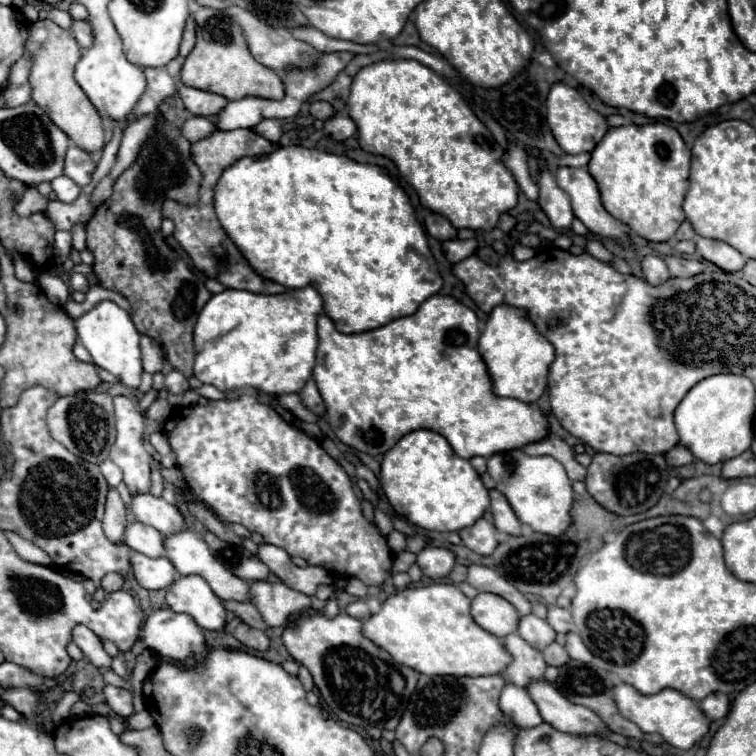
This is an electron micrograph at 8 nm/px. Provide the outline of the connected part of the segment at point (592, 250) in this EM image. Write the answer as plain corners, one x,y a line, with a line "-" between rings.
589,239
589,241
587,241
587,253
593,255
595,259
607,263
607,265
613,263
613,255
603,247
603,243
601,243
599,239

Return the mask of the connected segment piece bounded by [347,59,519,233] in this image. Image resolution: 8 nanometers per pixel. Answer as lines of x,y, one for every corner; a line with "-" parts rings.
385,59
363,67
353,83
347,99
349,117
357,125
359,147
373,155
391,159
401,175
419,193
421,205
443,215
455,229
493,231
499,217
517,205
517,181
503,165
503,149
489,129
475,117
461,93
457,93
441,75
415,59

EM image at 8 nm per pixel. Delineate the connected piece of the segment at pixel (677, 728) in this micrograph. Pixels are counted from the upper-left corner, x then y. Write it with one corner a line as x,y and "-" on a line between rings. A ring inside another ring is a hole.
623,683
615,687
615,701
619,713
637,723
643,733
659,733
665,743
677,749
693,749
709,733
711,727
711,721
707,719
707,715
703,715
699,705
675,689
663,689
655,695
643,695
635,691
635,687

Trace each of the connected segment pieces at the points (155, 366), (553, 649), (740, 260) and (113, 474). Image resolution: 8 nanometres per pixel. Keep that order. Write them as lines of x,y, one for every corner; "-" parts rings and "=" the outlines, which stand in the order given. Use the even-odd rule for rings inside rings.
143,335
143,337
141,337
141,353
143,353
143,369
145,369
147,373
153,375
153,373
163,371
163,361
165,361
165,357
163,357
163,349
159,347
157,341
153,341
151,337
=
551,643
545,651
543,651
545,663
553,665
553,667
563,667
569,661
569,655
565,651
565,647
561,647
559,643
=
697,237
697,255
715,263
727,273
741,271
747,263
747,259
731,245
717,239
707,239
707,237
=
109,459
103,461
99,467
101,467
101,473
103,473
103,477
107,479
109,487
115,489
115,487
121,483
121,471
119,471
119,467
115,467
115,463
111,463

